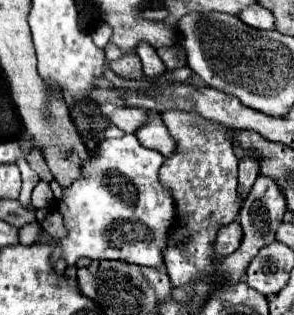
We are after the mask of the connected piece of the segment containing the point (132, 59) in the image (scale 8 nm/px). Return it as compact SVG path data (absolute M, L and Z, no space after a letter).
M126 53L122 59L110 63L110 69L122 79L144 79L142 63L136 53Z

